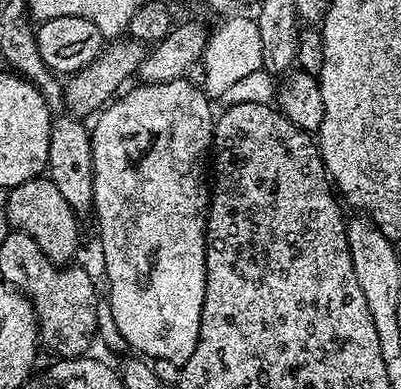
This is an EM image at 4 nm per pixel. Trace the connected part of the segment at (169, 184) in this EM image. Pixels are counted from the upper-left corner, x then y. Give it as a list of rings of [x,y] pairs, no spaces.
[[[184,78],[181,80],[171,80],[168,84],[149,84],[147,83],[147,92],[139,92],[139,100],[151,100],[151,108],[147,108],[147,116],[143,116],[143,120],[139,120],[139,116],[135,116],[135,120],[127,120],[127,116],[123,116],[123,112],[108,112],[106,108],[102,109],[101,115],[94,121],[93,135],[91,137],[91,165],[95,171],[95,189],[93,190],[93,216],[99,219],[99,244],[103,247],[103,264],[101,263],[102,271],[105,273],[105,283],[107,282],[107,298],[105,294],[105,304],[111,307],[111,320],[115,323],[115,328],[119,331],[119,336],[131,348],[136,348],[138,355],[143,358],[150,358],[152,361],[157,359],[165,359],[180,366],[189,358],[189,354],[193,354],[193,346],[197,346],[197,338],[201,330],[201,306],[205,300],[205,278],[207,277],[207,205],[209,203],[209,188],[203,184],[203,160],[202,156],[208,155],[209,149],[213,144],[213,112],[211,116],[211,104],[206,92],[198,83],[190,84],[190,79]]]

